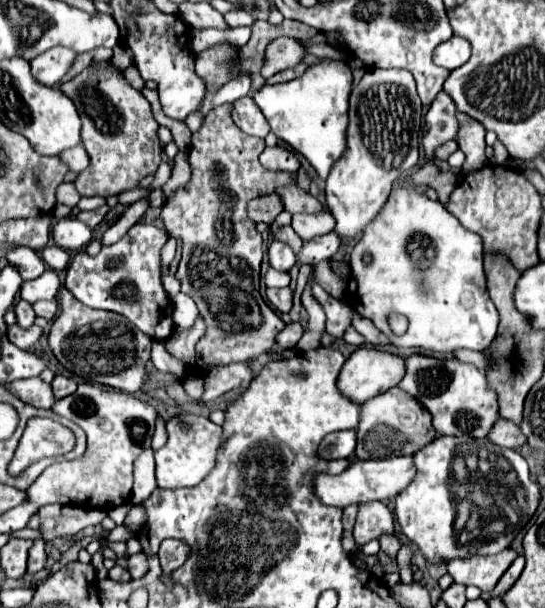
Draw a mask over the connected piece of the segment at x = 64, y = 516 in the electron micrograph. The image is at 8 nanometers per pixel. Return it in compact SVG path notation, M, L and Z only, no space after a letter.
M48 504L37 511L41 525L39 533L43 541L53 541L55 537L75 535L89 525L99 525L107 513L99 513L89 507L69 507L69 505Z

